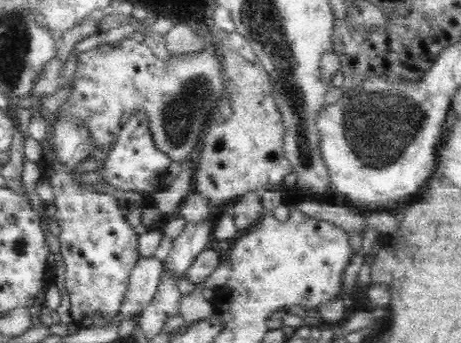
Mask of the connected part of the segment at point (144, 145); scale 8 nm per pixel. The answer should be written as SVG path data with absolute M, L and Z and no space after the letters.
M136 115L130 122L122 127L116 142L112 145L112 149L107 149L108 153L104 153L98 161L98 167L92 171L92 177L88 179L88 183L98 183L104 187L112 187L120 193L128 193L128 191L139 192L140 195L152 194L159 190L166 190L164 182L167 157L152 148L150 142L150 134L147 131L147 121Z

